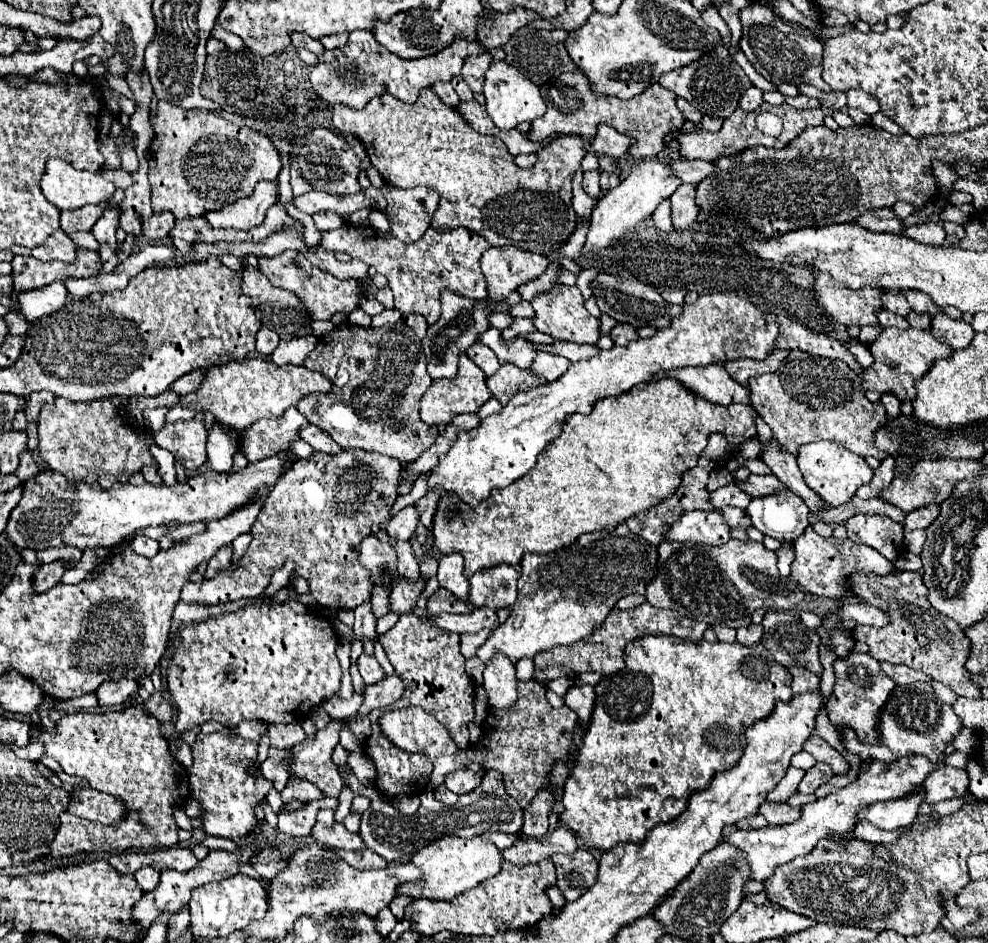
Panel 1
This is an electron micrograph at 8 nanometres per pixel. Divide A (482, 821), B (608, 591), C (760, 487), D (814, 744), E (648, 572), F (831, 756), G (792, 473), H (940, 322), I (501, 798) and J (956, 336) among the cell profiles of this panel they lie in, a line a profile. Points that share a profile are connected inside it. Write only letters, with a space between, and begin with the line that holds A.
A I
B E
C
D F
G
H J

